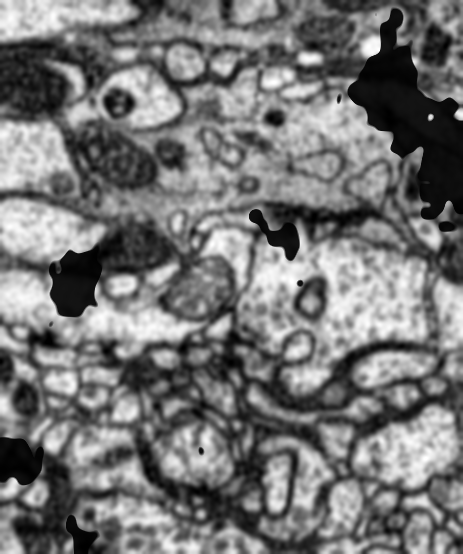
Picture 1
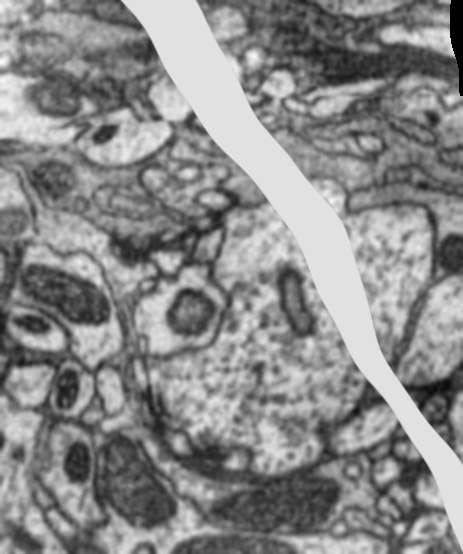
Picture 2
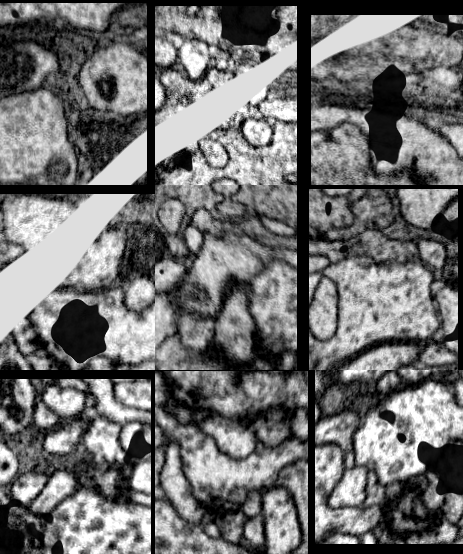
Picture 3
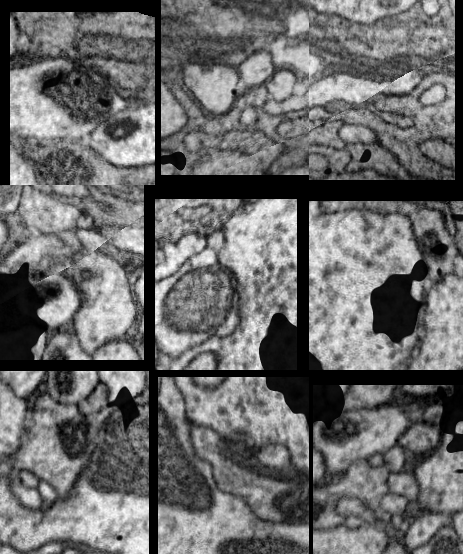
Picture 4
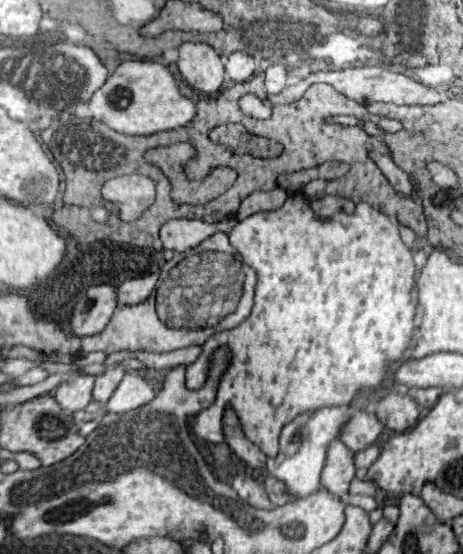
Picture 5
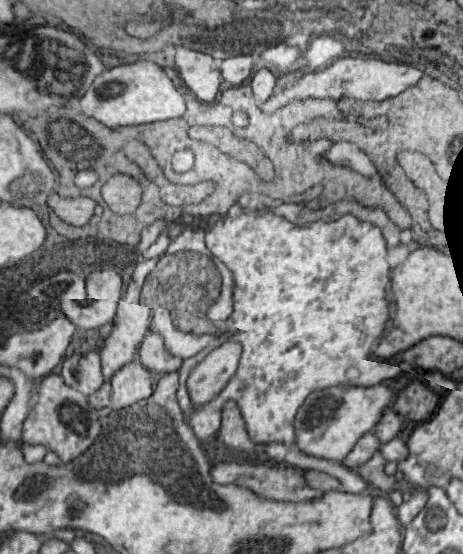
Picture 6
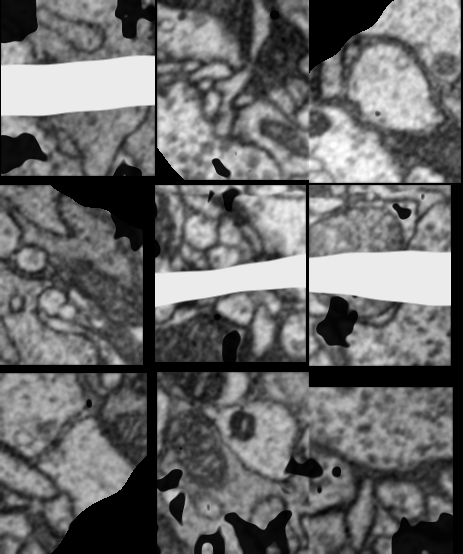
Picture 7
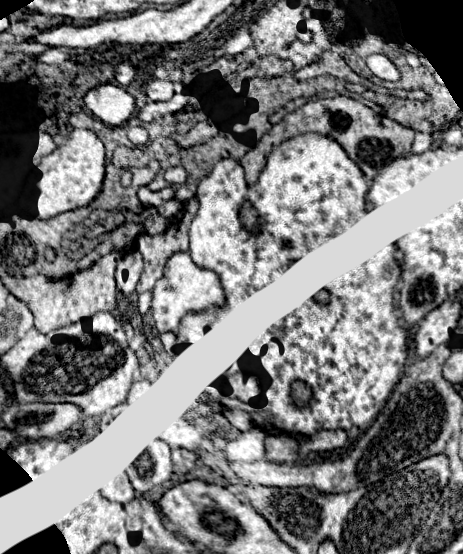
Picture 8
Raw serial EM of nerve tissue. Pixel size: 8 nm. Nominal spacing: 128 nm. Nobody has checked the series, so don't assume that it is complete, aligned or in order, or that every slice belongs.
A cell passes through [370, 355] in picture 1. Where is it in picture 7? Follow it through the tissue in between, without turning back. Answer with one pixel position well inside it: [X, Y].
[6, 467]

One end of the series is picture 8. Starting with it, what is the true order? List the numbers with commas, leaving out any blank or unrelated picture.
8, 2, 4, 6, 5, 7, 1, 3

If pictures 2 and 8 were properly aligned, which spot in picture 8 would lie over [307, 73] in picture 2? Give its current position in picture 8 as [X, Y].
[171, 62]

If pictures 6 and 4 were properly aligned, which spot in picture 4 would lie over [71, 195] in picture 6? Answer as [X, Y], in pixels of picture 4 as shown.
[51, 198]

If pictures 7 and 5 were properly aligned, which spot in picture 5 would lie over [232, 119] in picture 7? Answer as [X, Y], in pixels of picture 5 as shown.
[229, 543]

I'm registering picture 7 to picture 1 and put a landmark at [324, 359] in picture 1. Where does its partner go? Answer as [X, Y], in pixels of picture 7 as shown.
[410, 432]

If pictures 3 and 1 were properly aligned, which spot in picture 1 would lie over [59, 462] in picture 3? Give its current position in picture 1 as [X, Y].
[60, 441]

